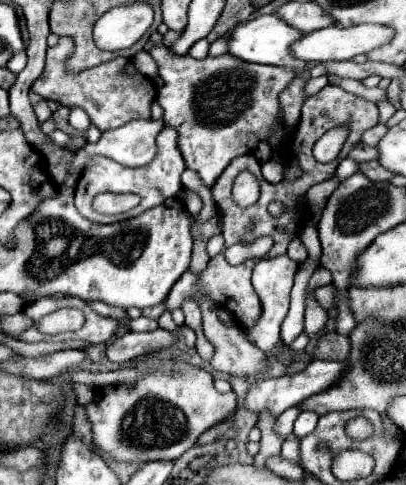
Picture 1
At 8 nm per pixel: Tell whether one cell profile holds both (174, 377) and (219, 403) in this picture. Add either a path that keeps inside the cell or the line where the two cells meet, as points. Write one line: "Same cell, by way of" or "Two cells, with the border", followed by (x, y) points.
Same cell, by way of (197, 386)

